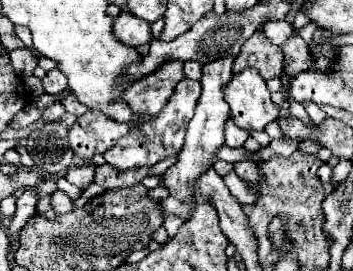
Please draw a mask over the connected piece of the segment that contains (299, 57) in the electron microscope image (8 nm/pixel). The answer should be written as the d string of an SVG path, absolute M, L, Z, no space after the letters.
M291 35L283 45L283 65L285 65L285 73L289 77L295 77L297 73L301 73L301 69L309 69L311 65L311 55L309 55L309 49L307 49L307 43L299 37L299 35Z

